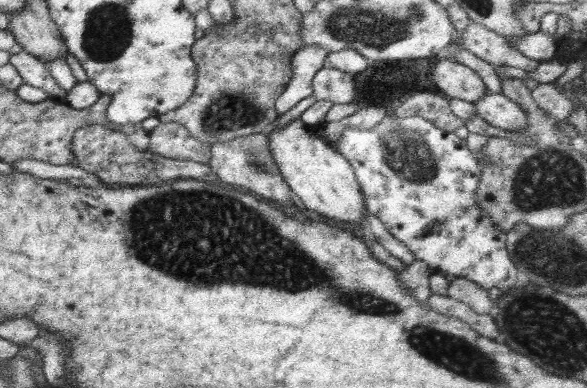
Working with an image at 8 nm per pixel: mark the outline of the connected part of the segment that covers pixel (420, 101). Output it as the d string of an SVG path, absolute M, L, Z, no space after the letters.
M414 93L398 106L400 108L394 108L392 112L398 118L421 116L446 132L454 132L457 128L465 126L465 121L460 120L450 110L450 101L441 93Z

